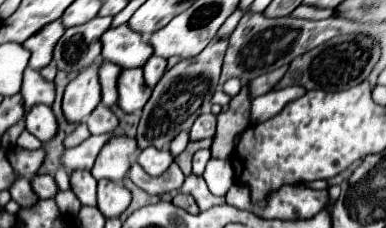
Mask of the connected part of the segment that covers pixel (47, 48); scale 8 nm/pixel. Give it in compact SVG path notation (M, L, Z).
M52 21L52 25L46 25L40 33L32 35L26 43L24 43L24 49L28 49L32 53L30 57L30 63L28 67L40 71L44 69L50 61L52 61L52 51L54 51L54 45L58 43L58 39L64 35L64 25L62 21Z

